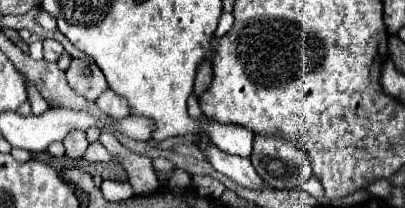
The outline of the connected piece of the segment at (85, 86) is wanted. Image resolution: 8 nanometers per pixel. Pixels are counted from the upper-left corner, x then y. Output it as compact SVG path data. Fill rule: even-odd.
M72 60L66 78L76 92L82 92L82 96L92 102L108 88L102 70L90 60Z

